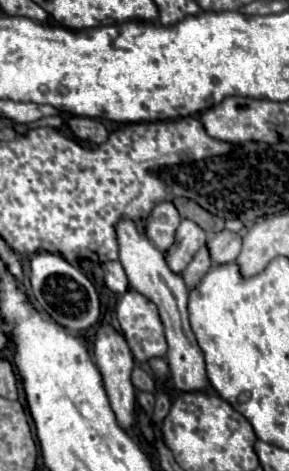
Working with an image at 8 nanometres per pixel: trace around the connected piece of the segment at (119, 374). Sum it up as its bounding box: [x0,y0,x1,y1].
[94,326,136,430]

